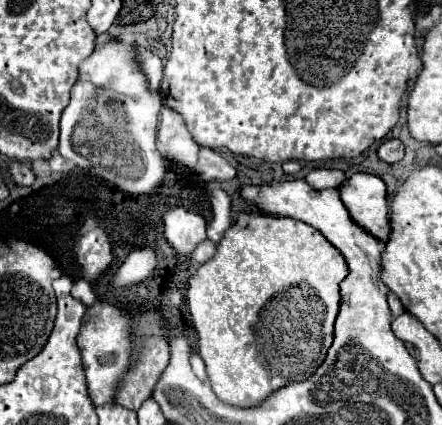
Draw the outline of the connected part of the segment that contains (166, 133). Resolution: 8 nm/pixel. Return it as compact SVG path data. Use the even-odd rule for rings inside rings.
M161 107L161 125L157 135L157 149L163 157L173 159L185 167L197 165L199 145L193 141L185 127L185 121L173 109Z

